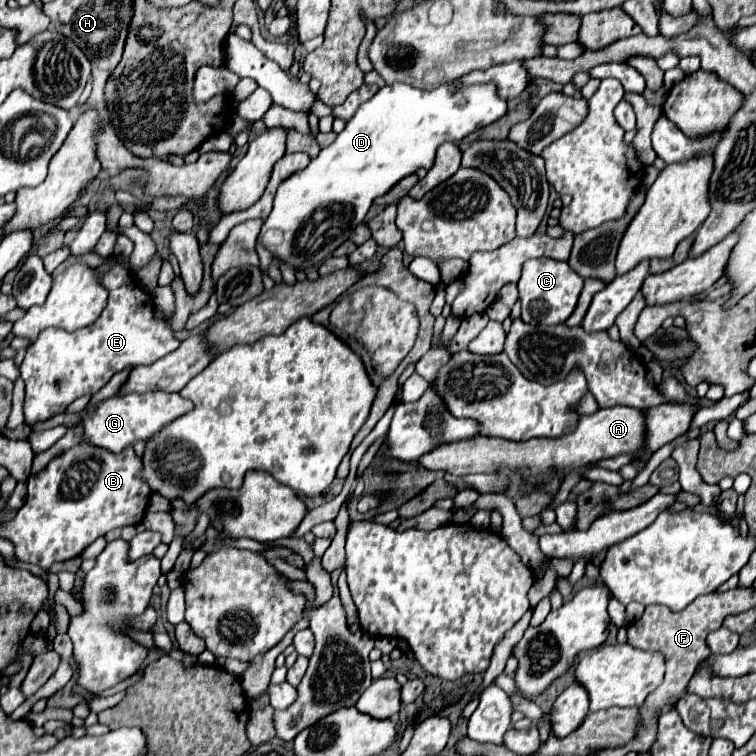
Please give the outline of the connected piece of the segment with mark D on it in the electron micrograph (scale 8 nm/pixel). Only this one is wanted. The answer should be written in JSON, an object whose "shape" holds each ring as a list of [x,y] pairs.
{"shape":[[[393,83],[393,85],[381,87],[379,93],[373,95],[373,99],[365,101],[365,103],[357,109],[357,113],[347,121],[347,127],[337,135],[337,139],[335,139],[329,147],[321,149],[319,157],[315,157],[303,171],[295,173],[295,177],[289,177],[289,179],[285,179],[285,181],[279,185],[277,195],[275,195],[275,203],[273,203],[273,211],[271,211],[271,215],[265,219],[263,229],[261,229],[261,235],[259,235],[257,241],[259,241],[261,245],[265,245],[275,257],[279,257],[281,261],[289,263],[293,269],[309,269],[309,267],[319,265],[321,261],[325,261],[327,257],[331,257],[333,251],[335,251],[343,241],[349,239],[349,233],[351,233],[359,223],[363,223],[363,219],[365,219],[365,215],[367,215],[367,211],[369,211],[369,207],[371,207],[371,203],[373,203],[373,199],[377,199],[379,195],[385,195],[395,183],[399,183],[403,177],[415,173],[417,169],[431,169],[431,167],[433,167],[433,161],[435,161],[437,147],[439,147],[441,143],[445,143],[445,141],[459,143],[461,139],[465,139],[465,137],[467,137],[469,133],[473,133],[475,129],[485,127],[485,125],[491,125],[493,121],[497,121],[499,117],[503,117],[505,111],[507,111],[507,101],[503,101],[503,99],[495,93],[495,85],[493,85],[493,83],[487,83],[487,85],[455,85],[455,83],[445,83],[445,85],[441,85],[441,87],[435,87],[433,91],[417,89],[417,87],[411,87],[411,85],[407,85],[407,83]]]}

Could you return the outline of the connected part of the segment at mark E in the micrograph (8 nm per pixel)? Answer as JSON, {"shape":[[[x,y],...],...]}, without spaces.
{"shape":[[[109,265],[109,271],[103,275],[103,285],[109,289],[109,301],[107,309],[99,315],[99,319],[83,329],[77,329],[73,333],[65,329],[45,329],[33,345],[29,345],[25,359],[21,363],[21,379],[25,381],[25,423],[33,427],[37,421],[47,421],[49,417],[63,413],[77,397],[83,395],[95,395],[115,373],[127,369],[127,367],[139,367],[139,365],[151,365],[157,359],[165,357],[167,353],[175,351],[179,347],[179,339],[175,339],[173,329],[165,325],[163,319],[155,315],[153,299],[147,291],[143,291],[129,275],[127,269],[121,265]]]}

